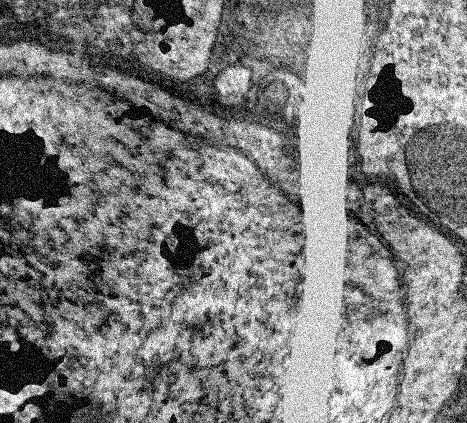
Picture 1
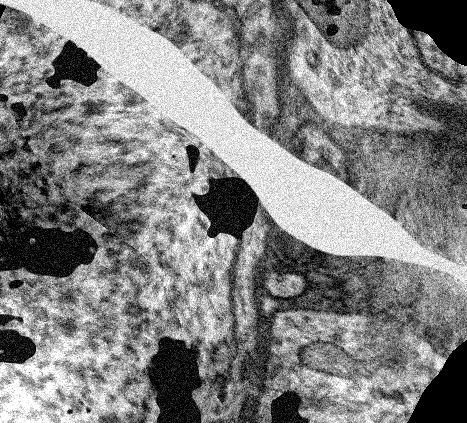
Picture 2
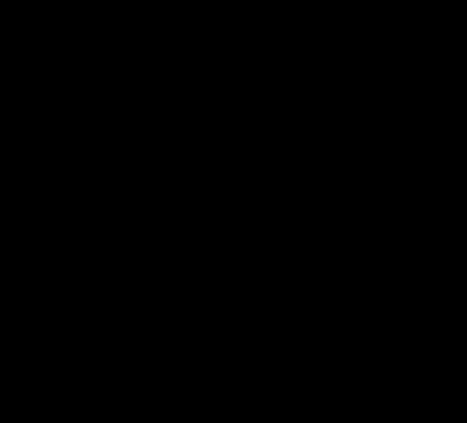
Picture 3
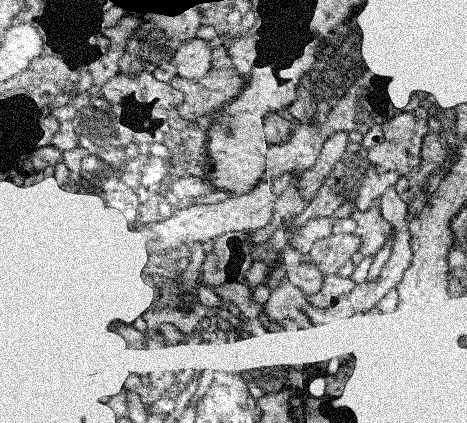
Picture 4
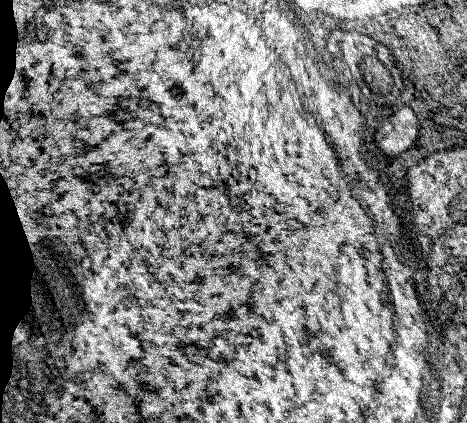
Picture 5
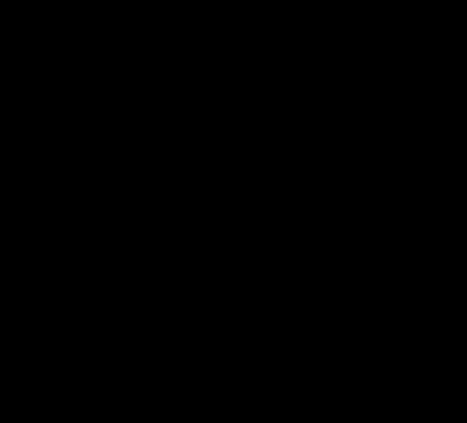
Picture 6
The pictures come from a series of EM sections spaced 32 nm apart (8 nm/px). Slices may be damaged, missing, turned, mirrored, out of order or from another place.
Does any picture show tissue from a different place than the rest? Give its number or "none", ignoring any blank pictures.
4

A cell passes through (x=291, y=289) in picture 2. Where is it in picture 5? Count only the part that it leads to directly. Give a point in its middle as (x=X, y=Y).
(x=392, y=137)

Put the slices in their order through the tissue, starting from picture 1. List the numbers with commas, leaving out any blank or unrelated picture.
1, 2, 5

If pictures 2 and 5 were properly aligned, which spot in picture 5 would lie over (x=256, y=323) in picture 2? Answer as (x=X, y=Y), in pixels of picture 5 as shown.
(x=395, y=198)

